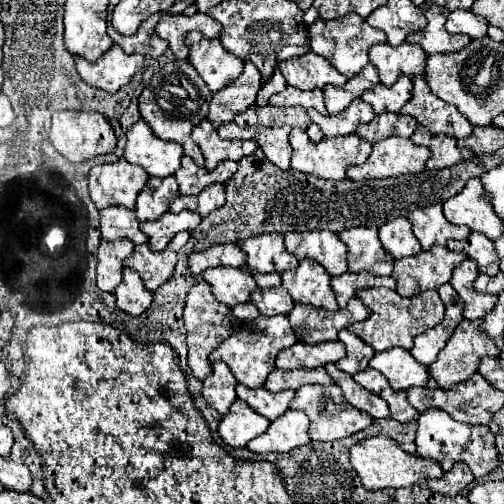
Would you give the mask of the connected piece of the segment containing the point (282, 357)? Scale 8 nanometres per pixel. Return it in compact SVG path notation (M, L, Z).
M338 340L326 342L326 344L314 344L314 346L296 342L294 346L278 352L276 368L282 368L282 370L318 368L330 362L336 364L338 360L342 360L342 354L344 354L344 346Z

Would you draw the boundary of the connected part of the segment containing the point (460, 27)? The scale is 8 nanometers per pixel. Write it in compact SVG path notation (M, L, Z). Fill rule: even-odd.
M454 10L448 16L446 30L450 30L452 34L466 34L472 40L478 40L478 38L486 36L488 22L482 20L482 18L478 18L470 10Z

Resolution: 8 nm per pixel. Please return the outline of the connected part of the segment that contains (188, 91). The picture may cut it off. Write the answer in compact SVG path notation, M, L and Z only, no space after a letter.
M174 60L166 64L160 72L156 72L150 84L140 94L140 114L142 114L142 120L148 122L148 126L158 138L180 144L184 148L184 154L194 158L198 166L204 166L204 156L190 134L192 134L192 128L208 116L210 98L212 98L212 92L196 72L196 68L188 60Z

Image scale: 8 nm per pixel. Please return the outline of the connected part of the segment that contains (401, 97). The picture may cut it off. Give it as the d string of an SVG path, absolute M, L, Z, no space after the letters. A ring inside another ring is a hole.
M400 76L394 86L374 86L362 94L362 100L374 108L376 114L400 112L400 108L412 98L412 78Z

